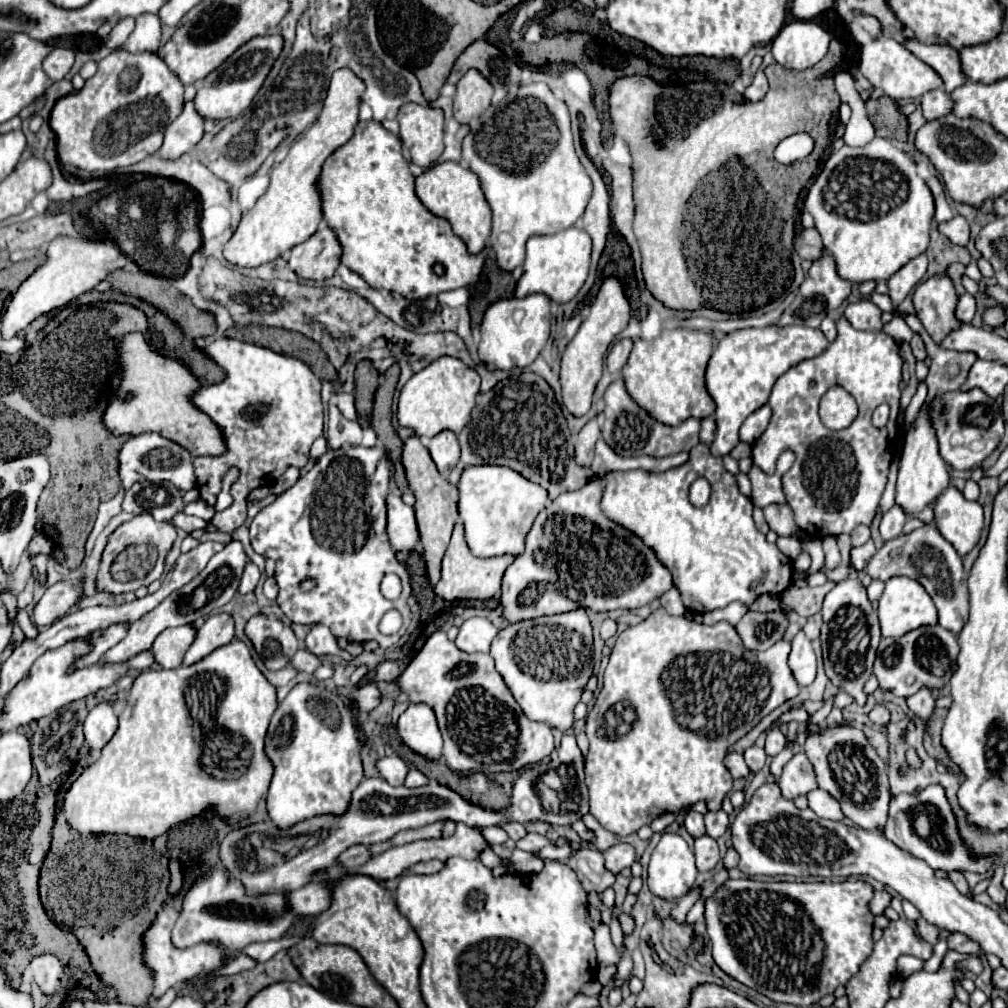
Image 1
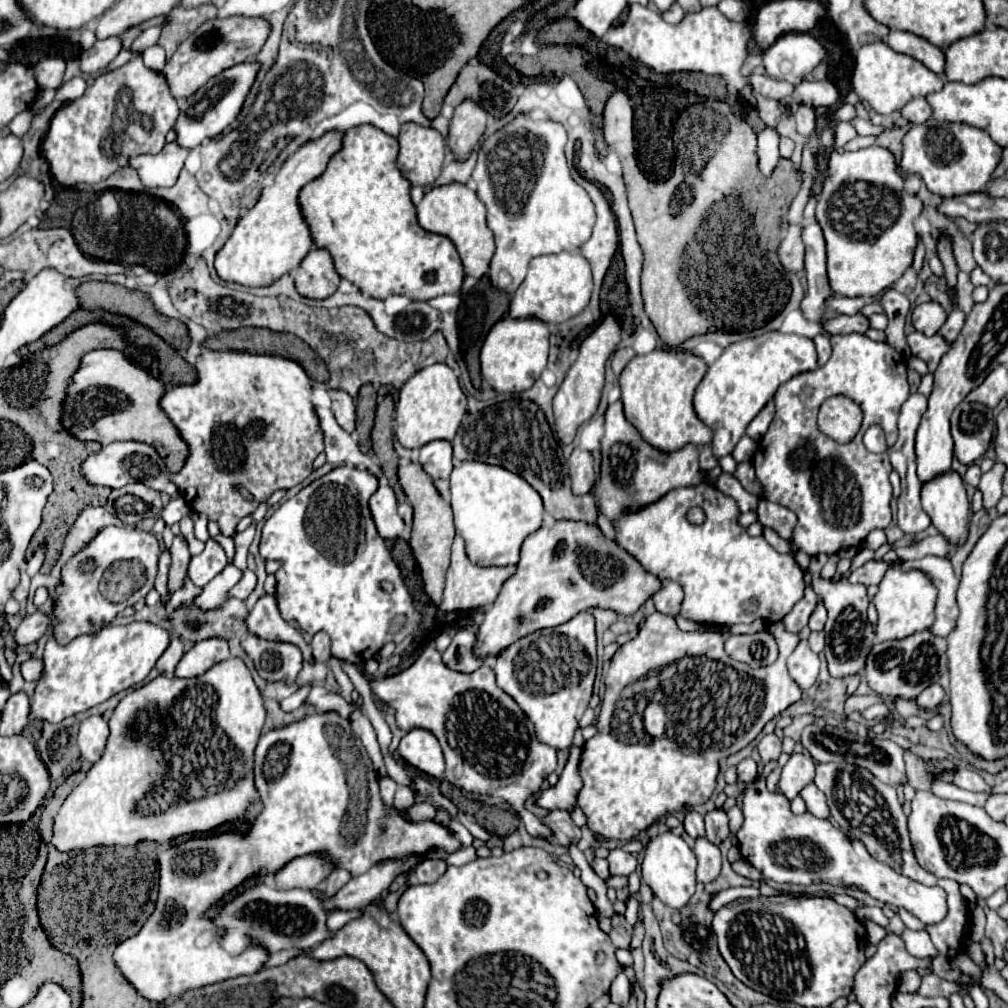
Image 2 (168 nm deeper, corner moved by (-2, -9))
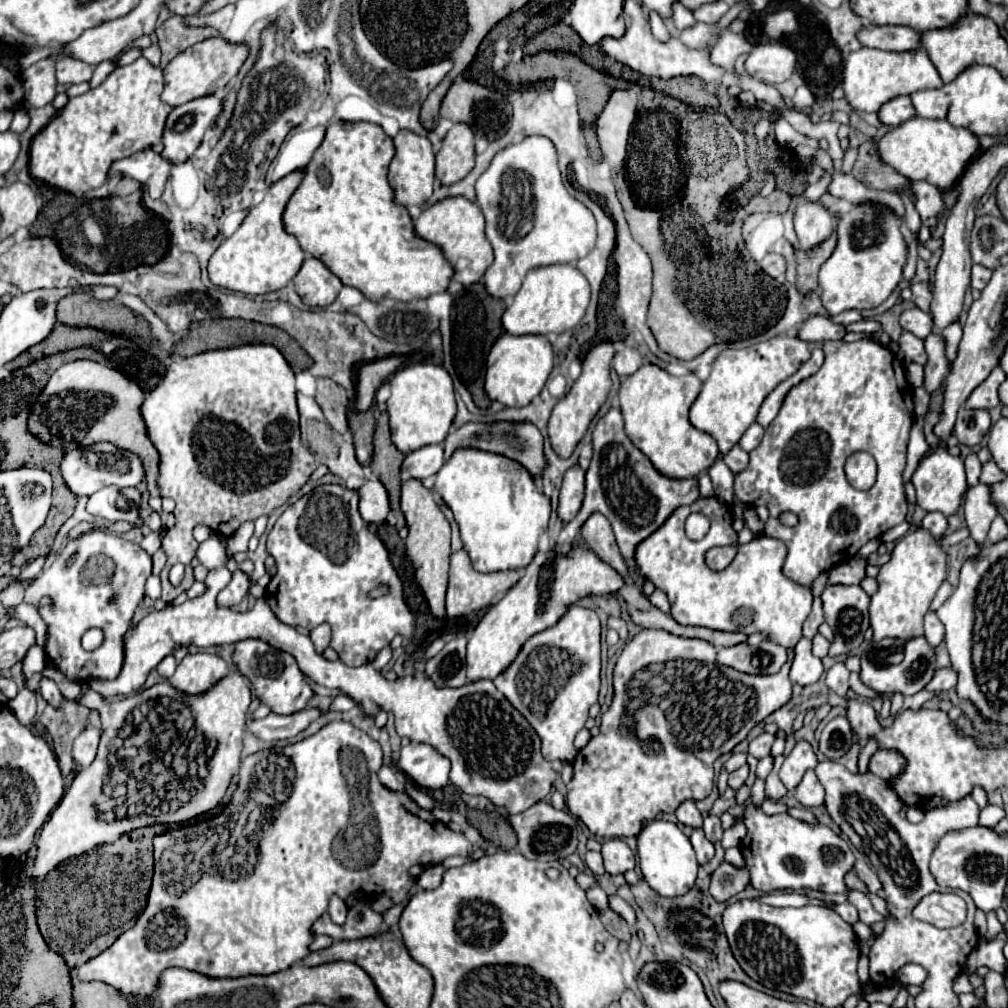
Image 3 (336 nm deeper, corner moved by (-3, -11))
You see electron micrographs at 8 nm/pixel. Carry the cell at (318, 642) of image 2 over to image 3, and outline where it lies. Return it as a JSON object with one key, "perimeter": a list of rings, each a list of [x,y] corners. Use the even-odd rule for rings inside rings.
{"perimeter":[[[323,623],[323,625],[315,627],[309,637],[311,637],[313,645],[315,645],[315,651],[323,653],[329,647],[329,641],[331,641],[331,627],[327,623]]]}

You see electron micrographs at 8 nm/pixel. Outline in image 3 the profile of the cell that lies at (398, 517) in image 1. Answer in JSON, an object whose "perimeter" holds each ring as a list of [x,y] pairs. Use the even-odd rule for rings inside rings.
{"perimeter":[[[371,475],[371,479],[359,489],[359,511],[367,523],[383,525],[389,515],[389,495],[379,477]]]}

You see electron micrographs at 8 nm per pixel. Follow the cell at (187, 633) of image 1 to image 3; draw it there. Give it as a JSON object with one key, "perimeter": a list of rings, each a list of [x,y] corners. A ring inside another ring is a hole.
{"perimeter":[[[167,655],[159,665],[157,665],[157,673],[163,677],[163,679],[169,679],[173,673],[175,673],[175,667],[177,667],[177,661],[173,655]]]}

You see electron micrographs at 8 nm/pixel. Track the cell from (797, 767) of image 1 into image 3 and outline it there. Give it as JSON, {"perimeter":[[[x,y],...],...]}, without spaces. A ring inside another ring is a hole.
{"perimeter":[[[799,741],[793,751],[787,755],[781,771],[779,771],[779,777],[783,781],[783,785],[793,791],[799,783],[801,783],[801,777],[807,769],[815,769],[817,765],[817,757],[815,757],[815,751],[811,749],[811,745],[807,741]]]}

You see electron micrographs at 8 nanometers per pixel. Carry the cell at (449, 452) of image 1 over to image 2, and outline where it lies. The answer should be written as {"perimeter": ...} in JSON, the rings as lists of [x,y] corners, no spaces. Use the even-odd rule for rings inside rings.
{"perimeter":[[[432,441],[420,449],[418,463],[432,479],[448,479],[452,471],[452,445],[448,441]]]}

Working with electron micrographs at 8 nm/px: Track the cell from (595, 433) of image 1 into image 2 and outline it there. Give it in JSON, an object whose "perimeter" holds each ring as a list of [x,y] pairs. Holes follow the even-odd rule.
{"perimeter":[[[576,447],[568,459],[568,473],[572,481],[572,493],[574,495],[588,493],[596,479],[596,473],[592,469],[592,455]]]}

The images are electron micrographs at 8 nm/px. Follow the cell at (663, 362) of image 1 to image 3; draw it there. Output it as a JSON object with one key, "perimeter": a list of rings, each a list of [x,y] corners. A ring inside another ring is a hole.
{"perimeter":[[[655,363],[641,365],[633,375],[625,377],[619,389],[621,413],[625,417],[625,433],[641,449],[657,471],[667,477],[695,477],[717,459],[717,443],[709,433],[695,429],[689,421],[689,407],[701,391],[695,373],[675,377]]]}

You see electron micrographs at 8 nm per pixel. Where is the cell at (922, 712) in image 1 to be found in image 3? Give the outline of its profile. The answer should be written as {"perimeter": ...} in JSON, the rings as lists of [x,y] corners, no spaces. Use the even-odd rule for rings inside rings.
{"perimeter":[[[937,669],[935,677],[929,681],[929,685],[925,687],[927,691],[935,691],[935,693],[947,693],[949,689],[953,689],[957,683],[957,675],[955,671],[949,669]]]}

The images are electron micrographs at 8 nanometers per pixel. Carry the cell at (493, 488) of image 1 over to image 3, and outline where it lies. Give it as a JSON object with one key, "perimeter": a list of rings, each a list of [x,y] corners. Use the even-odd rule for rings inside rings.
{"perimeter":[[[457,449],[437,473],[437,483],[433,489],[453,509],[455,521],[459,523],[463,547],[471,557],[473,569],[477,569],[479,573],[491,573],[507,569],[525,569],[531,563],[539,545],[539,537],[547,529],[551,507],[549,499],[537,491],[535,481],[525,467],[503,455],[485,453],[479,449]]]}

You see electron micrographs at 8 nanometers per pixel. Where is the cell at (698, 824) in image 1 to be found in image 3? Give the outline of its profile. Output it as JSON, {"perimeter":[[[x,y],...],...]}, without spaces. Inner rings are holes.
{"perimeter":[[[685,801],[685,803],[681,803],[681,807],[675,811],[675,815],[677,815],[679,823],[683,823],[683,825],[689,825],[689,827],[693,827],[693,829],[699,829],[699,827],[701,827],[703,817],[701,817],[699,809],[695,807],[695,801]]]}

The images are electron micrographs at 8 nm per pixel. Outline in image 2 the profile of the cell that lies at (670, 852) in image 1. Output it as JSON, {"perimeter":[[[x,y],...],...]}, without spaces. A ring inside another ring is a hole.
{"perimeter":[[[672,831],[660,833],[654,839],[650,839],[644,847],[644,861],[642,861],[642,879],[650,885],[654,895],[666,903],[668,907],[680,909],[688,899],[694,895],[696,887],[696,857],[690,851],[688,843],[674,835]]]}

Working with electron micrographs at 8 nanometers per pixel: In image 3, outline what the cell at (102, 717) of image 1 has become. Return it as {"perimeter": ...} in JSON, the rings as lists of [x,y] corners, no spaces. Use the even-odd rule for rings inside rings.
{"perimeter":[[[87,727],[75,739],[75,743],[73,743],[73,757],[75,757],[75,761],[77,761],[79,767],[89,767],[91,761],[95,759],[97,745],[99,745],[99,737],[101,737],[101,729]]]}

